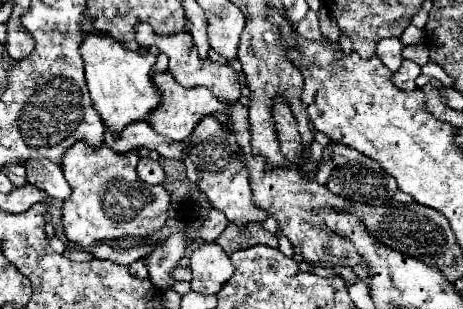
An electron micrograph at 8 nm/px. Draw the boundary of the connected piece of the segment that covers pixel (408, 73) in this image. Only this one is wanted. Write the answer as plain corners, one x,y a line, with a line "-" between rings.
404,60
402,66
400,66
400,70
394,72
392,82
394,82
400,90
406,90
406,92
408,92
408,90
414,90
414,88
416,88
414,80
418,78
418,74
420,74
420,66
414,64
412,60

